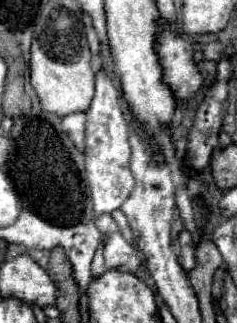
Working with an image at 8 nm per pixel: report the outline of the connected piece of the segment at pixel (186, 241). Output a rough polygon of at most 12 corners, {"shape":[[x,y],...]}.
{"shape":[[183,230],[177,236],[179,262],[189,272],[195,268],[195,244]]}

